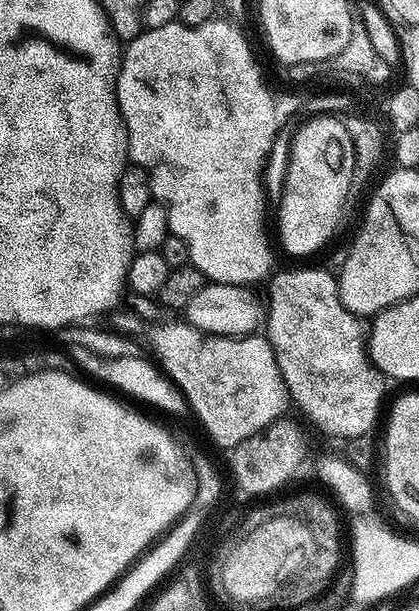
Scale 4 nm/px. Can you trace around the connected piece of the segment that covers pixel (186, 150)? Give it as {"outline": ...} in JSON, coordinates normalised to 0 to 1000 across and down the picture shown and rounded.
{"outline":[[[506,31],[480,43],[446,43],[430,38],[346,47],[317,67],[296,75],[289,95],[289,115],[279,124],[279,173],[303,214],[308,264],[325,275],[344,277],[356,290],[356,304],[365,314],[365,329],[394,337],[403,360],[403,380],[411,386],[446,398],[451,426],[501,462],[523,466],[568,466],[604,470],[611,460],[630,462],[644,452],[652,434],[652,414],[642,409],[642,388],[632,383],[632,316],[623,311],[623,282],[632,277],[632,262],[652,244],[652,229],[661,224],[666,206],[666,173],[652,167],[632,133],[623,128],[623,113],[585,69],[585,61],[547,34]]]}

